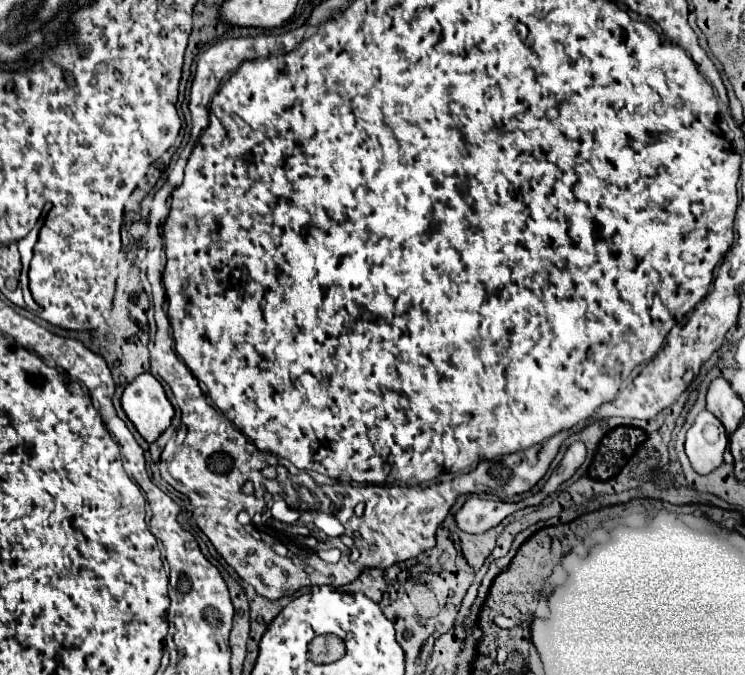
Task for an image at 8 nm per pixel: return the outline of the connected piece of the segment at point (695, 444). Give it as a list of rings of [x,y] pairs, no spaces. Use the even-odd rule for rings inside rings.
[[[703,410],[697,414],[695,424],[687,430],[687,440],[685,440],[685,452],[691,460],[691,466],[699,474],[709,474],[713,472],[721,462],[723,462],[723,452],[727,448],[727,436],[723,424],[709,412]],[[705,424],[715,424],[719,428],[719,440],[717,442],[707,442],[703,438],[703,426]]]

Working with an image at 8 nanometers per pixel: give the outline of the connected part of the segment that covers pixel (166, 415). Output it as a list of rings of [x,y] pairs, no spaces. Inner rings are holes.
[[[149,372],[137,376],[125,388],[121,406],[147,442],[155,442],[173,418],[173,406],[165,396],[163,386]]]

